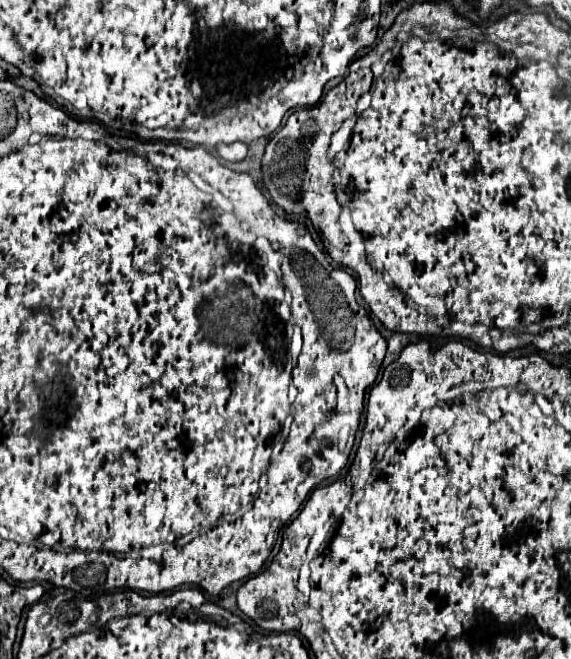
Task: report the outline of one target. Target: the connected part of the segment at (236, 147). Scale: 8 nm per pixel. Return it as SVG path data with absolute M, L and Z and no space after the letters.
M232 142L232 144L218 144L216 150L218 150L218 154L224 160L228 160L228 162L240 162L240 160L244 160L248 146L244 142Z

